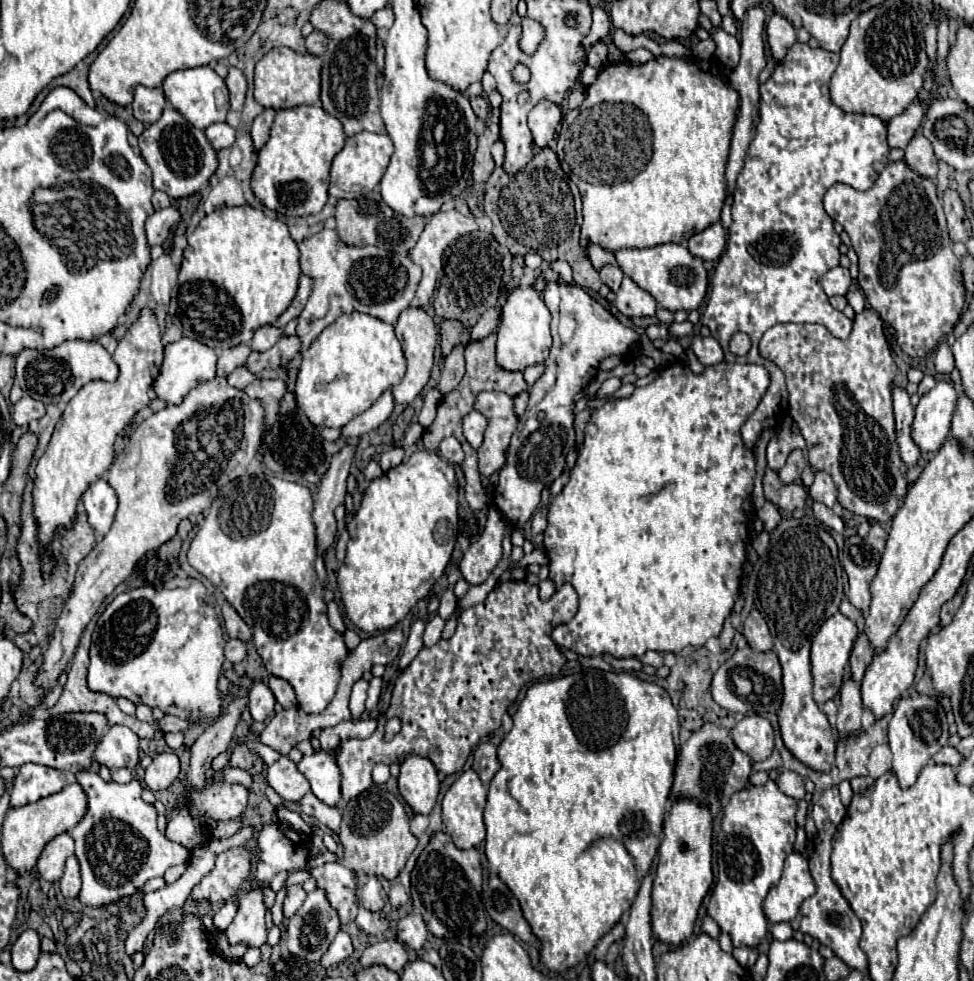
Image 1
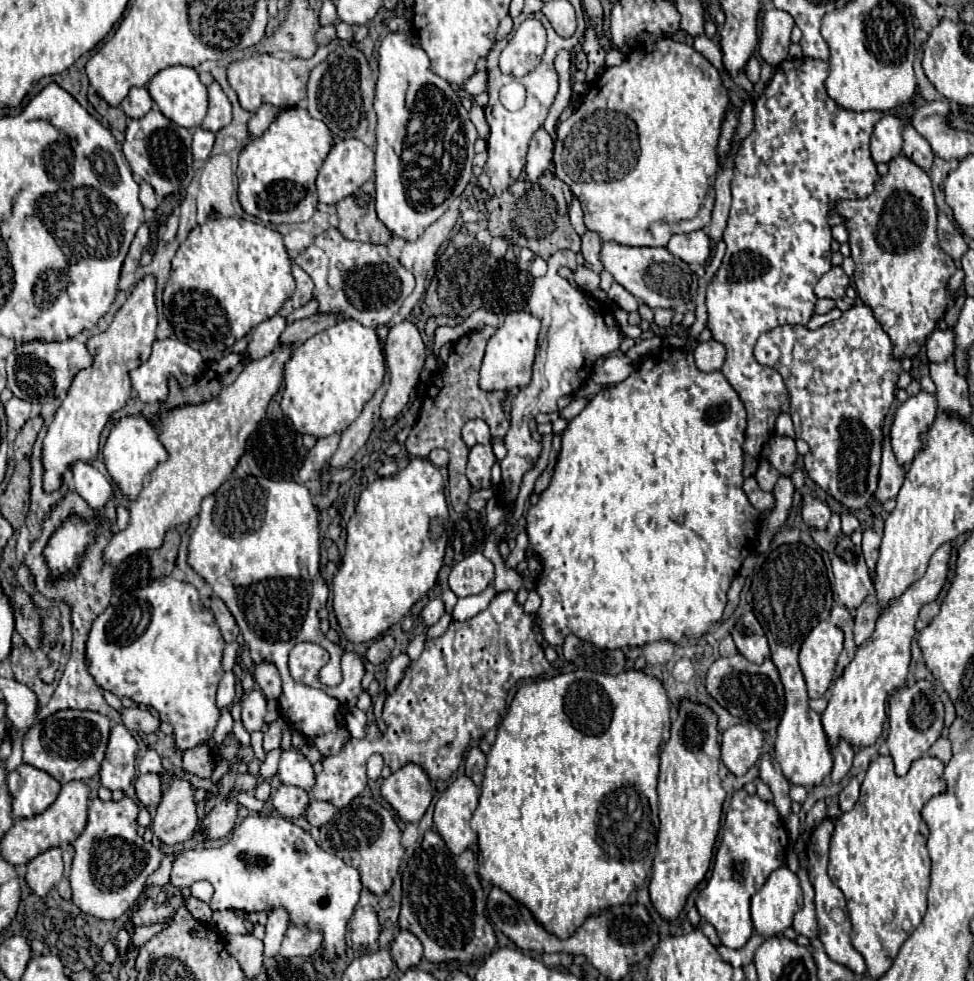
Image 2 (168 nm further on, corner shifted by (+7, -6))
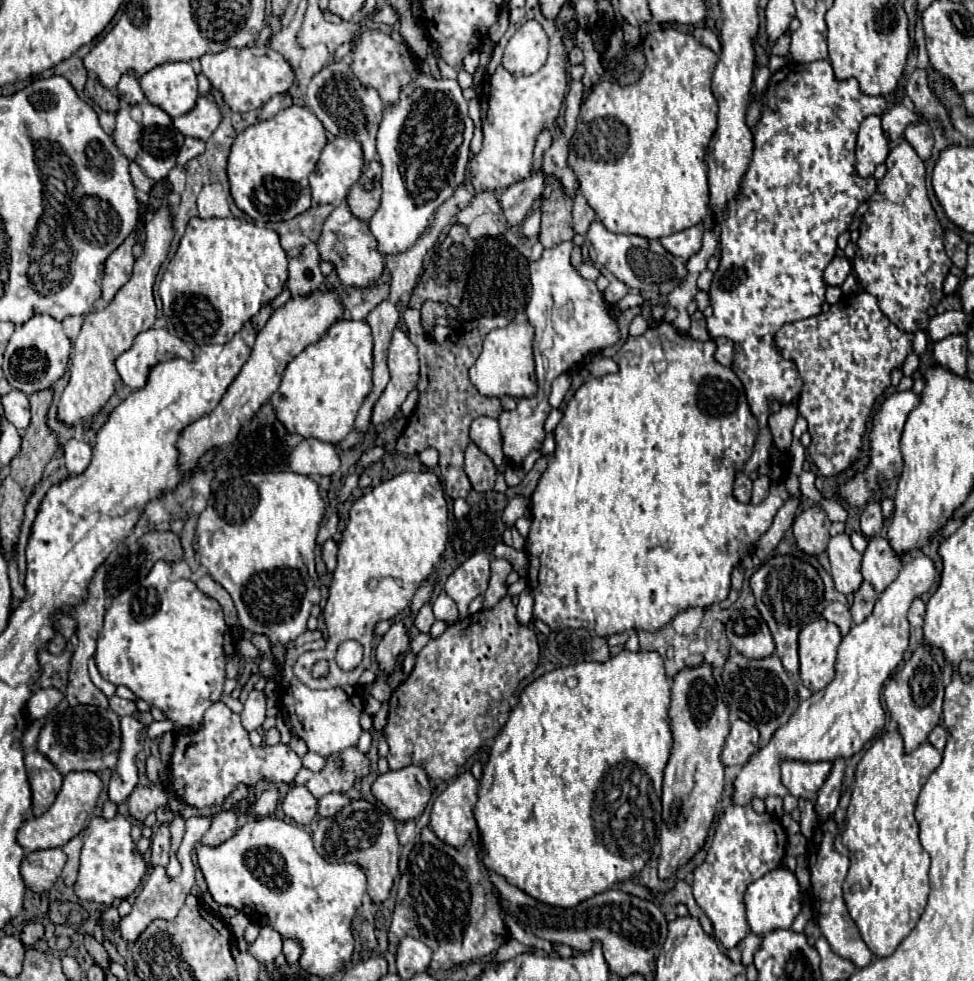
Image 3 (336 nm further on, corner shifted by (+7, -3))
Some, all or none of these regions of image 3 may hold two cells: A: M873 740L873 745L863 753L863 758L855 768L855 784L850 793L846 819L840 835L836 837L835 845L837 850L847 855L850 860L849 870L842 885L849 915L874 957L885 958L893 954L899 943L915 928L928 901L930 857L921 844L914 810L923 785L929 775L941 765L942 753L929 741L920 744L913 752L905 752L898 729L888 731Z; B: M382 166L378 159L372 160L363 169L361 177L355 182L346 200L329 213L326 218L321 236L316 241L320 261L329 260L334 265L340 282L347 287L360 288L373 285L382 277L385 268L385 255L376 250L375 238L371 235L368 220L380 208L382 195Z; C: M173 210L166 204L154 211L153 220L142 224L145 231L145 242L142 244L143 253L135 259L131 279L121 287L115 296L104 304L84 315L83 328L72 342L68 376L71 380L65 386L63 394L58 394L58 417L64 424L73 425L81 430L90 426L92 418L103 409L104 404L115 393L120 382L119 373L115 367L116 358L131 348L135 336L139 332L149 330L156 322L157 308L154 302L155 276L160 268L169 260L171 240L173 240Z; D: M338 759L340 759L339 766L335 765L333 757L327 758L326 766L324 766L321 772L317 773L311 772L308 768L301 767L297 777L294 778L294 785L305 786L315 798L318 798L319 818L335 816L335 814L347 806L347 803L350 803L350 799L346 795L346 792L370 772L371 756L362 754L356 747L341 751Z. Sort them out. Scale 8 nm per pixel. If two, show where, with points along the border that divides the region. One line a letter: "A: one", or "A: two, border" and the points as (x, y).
A: one
B: two, border (346, 200), (348, 208), (357, 217), (367, 221)
C: one
D: two, border (345, 793), (333, 791), (326, 793), (318, 799)

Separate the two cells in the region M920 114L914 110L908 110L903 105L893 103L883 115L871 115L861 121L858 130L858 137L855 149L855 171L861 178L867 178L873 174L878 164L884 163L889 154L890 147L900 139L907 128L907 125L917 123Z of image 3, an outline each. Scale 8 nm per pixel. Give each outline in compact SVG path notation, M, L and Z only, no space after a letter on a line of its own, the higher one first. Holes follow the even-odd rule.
M893 103L893 108L889 106L887 111L880 115L883 132L887 136L890 145L894 145L902 139L902 134L907 128L907 125L917 123L920 114L914 110L908 110L903 105Z
M880 115L866 116L861 121L855 149L855 171L861 178L873 174L878 164L884 163L890 142L883 132Z

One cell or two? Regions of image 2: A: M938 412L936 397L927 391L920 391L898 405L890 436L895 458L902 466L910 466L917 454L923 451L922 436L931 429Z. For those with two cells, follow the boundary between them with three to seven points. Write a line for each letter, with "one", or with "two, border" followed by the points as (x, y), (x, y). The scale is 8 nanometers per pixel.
A: one

